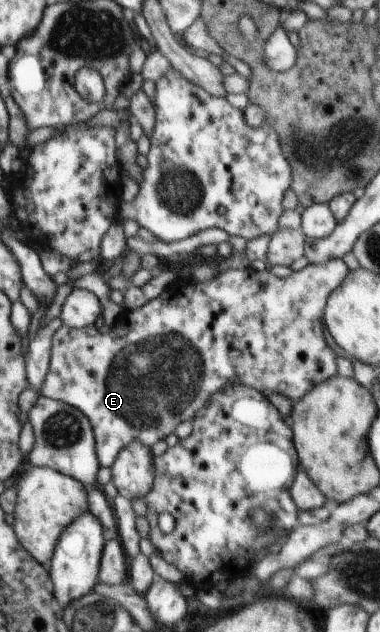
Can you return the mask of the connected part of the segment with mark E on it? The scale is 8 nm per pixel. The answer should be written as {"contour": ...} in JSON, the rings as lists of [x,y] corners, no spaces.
{"contour":[[[328,259],[323,263],[310,263],[299,271],[294,271],[291,276],[286,278],[276,277],[272,272],[256,271],[248,269],[228,269],[222,272],[215,280],[206,284],[193,284],[189,280],[180,278],[176,284],[166,289],[158,298],[147,302],[144,306],[133,311],[124,309],[116,322],[111,326],[108,334],[102,334],[94,325],[83,329],[70,328],[62,325],[53,332],[51,344],[51,360],[49,369],[41,390],[45,397],[56,399],[83,412],[93,426],[93,433],[96,441],[96,452],[99,463],[102,467],[111,468],[116,462],[116,457],[128,445],[133,442],[141,442],[144,446],[150,447],[158,440],[164,440],[169,434],[177,429],[178,425],[186,421],[192,421],[195,414],[204,409],[209,398],[214,393],[234,384],[244,384],[250,388],[256,388],[261,393],[272,392],[283,394],[291,398],[294,403],[299,401],[305,394],[308,394],[316,385],[328,381],[338,375],[336,371],[336,358],[338,354],[328,346],[328,338],[322,331],[322,320],[327,305],[327,300],[333,290],[342,284],[344,278],[351,270],[348,269],[343,259]]]}

